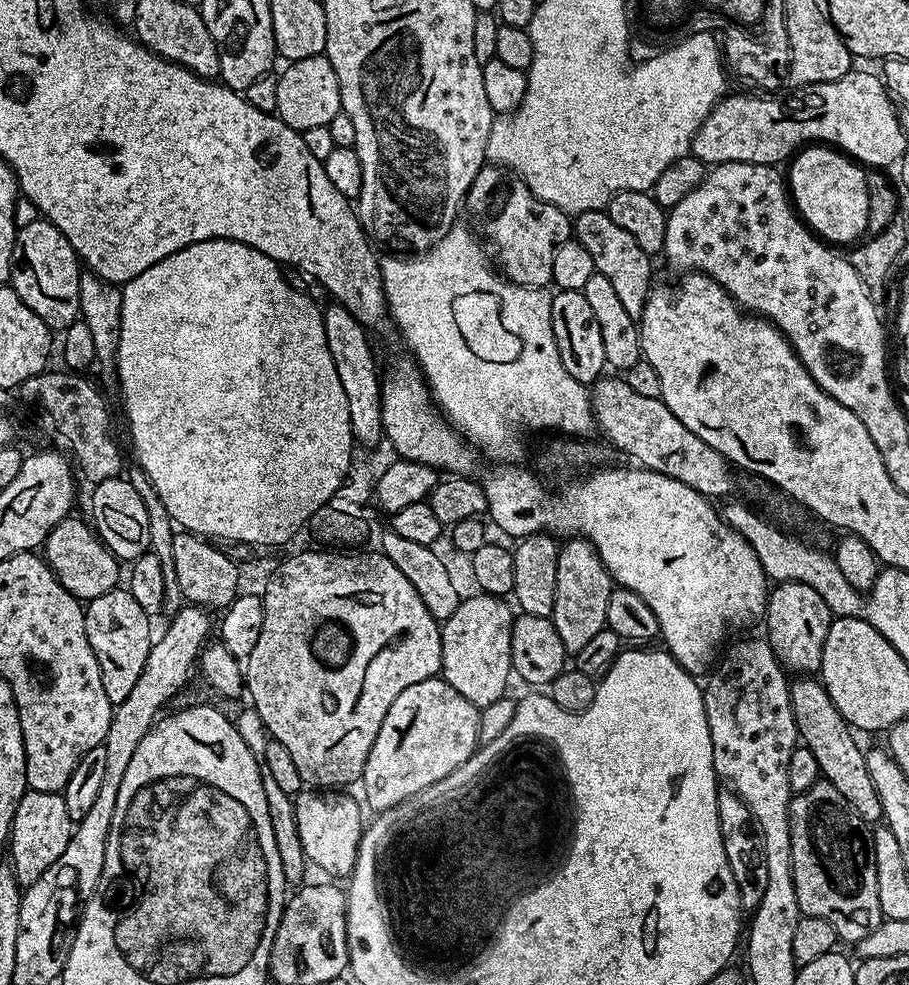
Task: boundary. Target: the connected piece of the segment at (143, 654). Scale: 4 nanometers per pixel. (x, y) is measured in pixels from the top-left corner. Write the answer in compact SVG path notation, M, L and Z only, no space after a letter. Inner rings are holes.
M120 586L87 601L84 610L86 638L90 638L90 650L94 650L94 658L98 658L106 698L110 698L114 706L126 702L146 666L146 658L154 643L154 631L148 620L151 620L149 613L144 612L142 606L138 606L130 593Z

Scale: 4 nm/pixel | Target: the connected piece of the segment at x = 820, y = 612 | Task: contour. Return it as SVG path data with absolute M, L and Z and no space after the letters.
M802 582L776 584L769 591L766 609L768 645L774 650L776 659L789 673L819 673L826 634L830 630L833 619L830 606L826 606L826 602L822 602L822 594L818 594L818 590L814 590Z

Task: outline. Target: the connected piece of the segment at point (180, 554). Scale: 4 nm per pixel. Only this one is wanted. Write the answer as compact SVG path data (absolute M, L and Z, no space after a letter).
M180 530L173 538L173 548L178 590L182 590L184 599L189 605L205 610L213 610L212 608L223 610L234 603L240 591L241 565L232 560L223 547L217 546L211 539L198 536L194 532Z

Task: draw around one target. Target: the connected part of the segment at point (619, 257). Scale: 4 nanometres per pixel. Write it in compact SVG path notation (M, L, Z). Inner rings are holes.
M607 211L582 212L574 220L574 239L590 253L590 258L594 258L596 271L600 272L614 285L614 290L618 293L618 299L622 301L622 306L630 314L630 318L639 321L640 315L646 310L648 295L652 293L654 281L652 281L653 257L648 256L634 242L634 237L627 230L622 230L622 226L614 223L614 218L608 216Z

